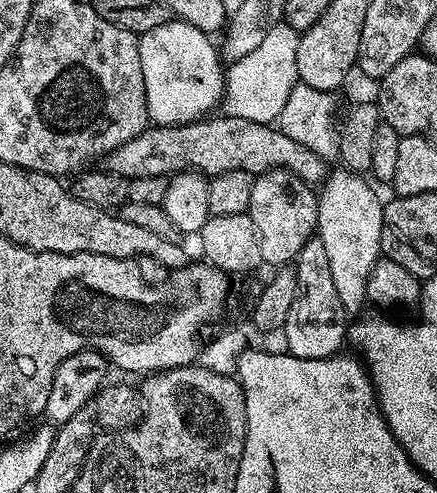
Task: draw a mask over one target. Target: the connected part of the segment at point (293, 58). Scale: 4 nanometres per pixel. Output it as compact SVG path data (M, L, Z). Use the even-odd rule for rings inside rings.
M278 23L270 30L257 50L232 63L225 72L225 91L221 112L233 118L249 118L249 122L271 124L278 121L281 109L289 98L289 90L299 80L297 74L297 46L300 33L285 23Z

